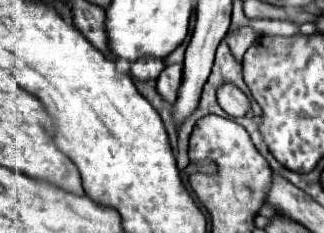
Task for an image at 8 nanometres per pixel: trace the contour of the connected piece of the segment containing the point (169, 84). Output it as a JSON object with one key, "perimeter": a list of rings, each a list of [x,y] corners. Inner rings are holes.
{"perimeter":[[[167,65],[163,73],[157,77],[157,91],[169,103],[173,103],[177,97],[177,89],[181,85],[181,69],[181,65]]]}

